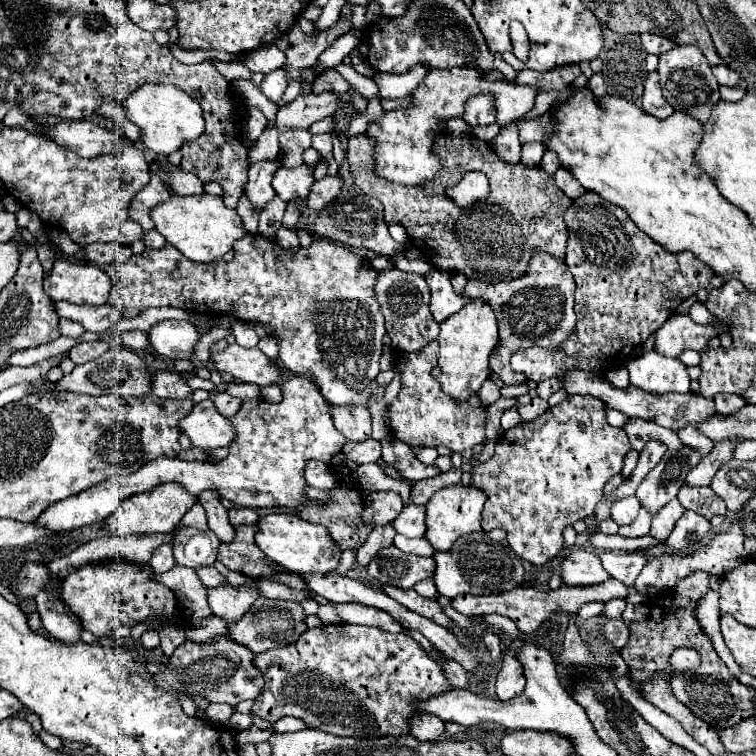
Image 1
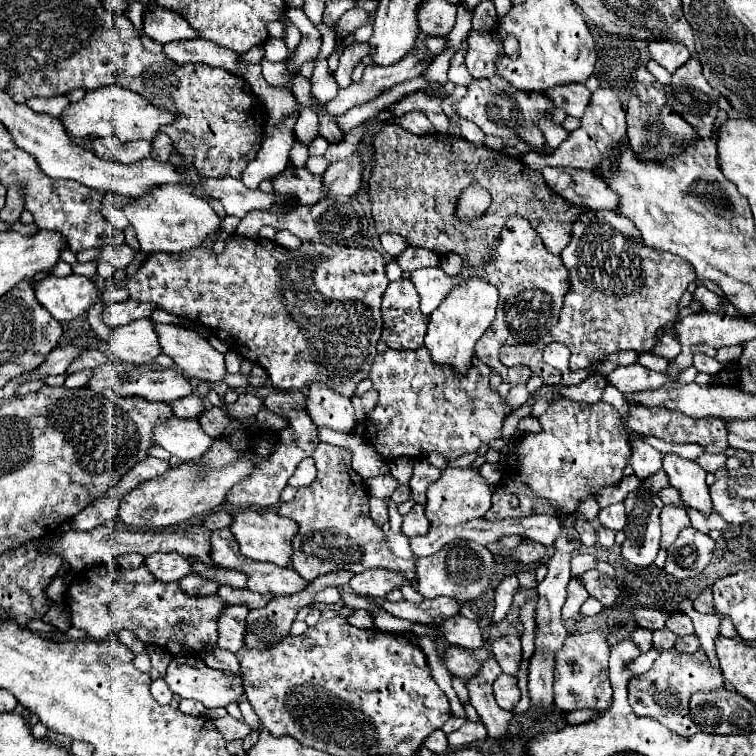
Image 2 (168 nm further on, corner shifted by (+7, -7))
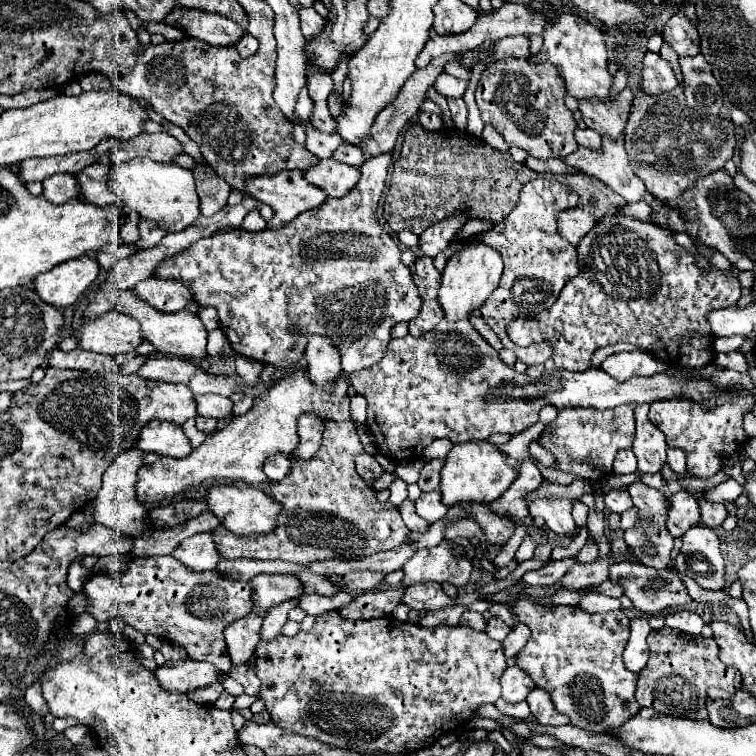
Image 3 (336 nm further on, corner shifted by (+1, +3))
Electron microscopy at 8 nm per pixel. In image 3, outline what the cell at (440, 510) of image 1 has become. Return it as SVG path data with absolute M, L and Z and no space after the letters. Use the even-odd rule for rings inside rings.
M488 440L454 444L454 448L446 456L446 464L440 474L442 474L440 492L442 502L446 506L454 506L466 500L480 500L480 502L498 500L508 490L508 486L518 478L518 472L506 462L504 452L500 452L498 446L494 446Z

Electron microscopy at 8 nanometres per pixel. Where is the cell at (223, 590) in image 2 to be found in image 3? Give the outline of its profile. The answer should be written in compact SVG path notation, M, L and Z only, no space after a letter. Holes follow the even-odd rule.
M258 574L252 578L252 590L256 590L256 606L270 608L304 594L304 586L292 576Z

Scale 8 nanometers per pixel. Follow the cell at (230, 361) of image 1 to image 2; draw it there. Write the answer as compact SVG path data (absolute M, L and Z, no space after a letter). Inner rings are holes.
M156 324L162 352L168 354L184 374L204 382L222 382L226 372L224 356L210 346L198 332L176 326Z

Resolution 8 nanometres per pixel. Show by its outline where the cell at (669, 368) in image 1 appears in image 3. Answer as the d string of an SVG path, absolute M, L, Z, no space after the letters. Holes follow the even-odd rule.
M638 350L610 354L600 364L600 368L618 382L624 382L632 376L652 376L652 374L666 370L666 366L662 362L656 362L656 358L652 358L650 354L638 352Z

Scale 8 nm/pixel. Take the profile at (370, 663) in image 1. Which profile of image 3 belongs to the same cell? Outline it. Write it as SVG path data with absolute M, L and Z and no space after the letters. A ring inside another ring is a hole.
M336 610L324 612L316 618L316 624L310 632L300 632L294 638L278 636L270 642L260 642L256 648L258 660L256 660L256 676L262 680L260 698L266 704L266 712L272 716L274 724L280 726L286 732L300 734L306 738L314 738L318 742L324 742L328 746L354 750L354 752L414 752L420 748L426 748L434 744L440 736L454 732L456 728L462 728L468 720L474 718L476 710L482 704L494 704L500 698L500 676L508 668L502 642L496 642L488 638L486 632L478 632L468 626L436 626L436 628L424 628L410 622L400 622L396 618L376 618L368 622L348 622L342 620Z

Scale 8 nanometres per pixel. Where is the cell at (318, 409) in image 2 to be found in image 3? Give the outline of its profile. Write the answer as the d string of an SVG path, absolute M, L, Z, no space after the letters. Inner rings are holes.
M312 334L308 338L306 350L304 350L306 362L308 362L308 374L314 382L332 382L332 378L338 378L340 374L340 352L326 336Z

